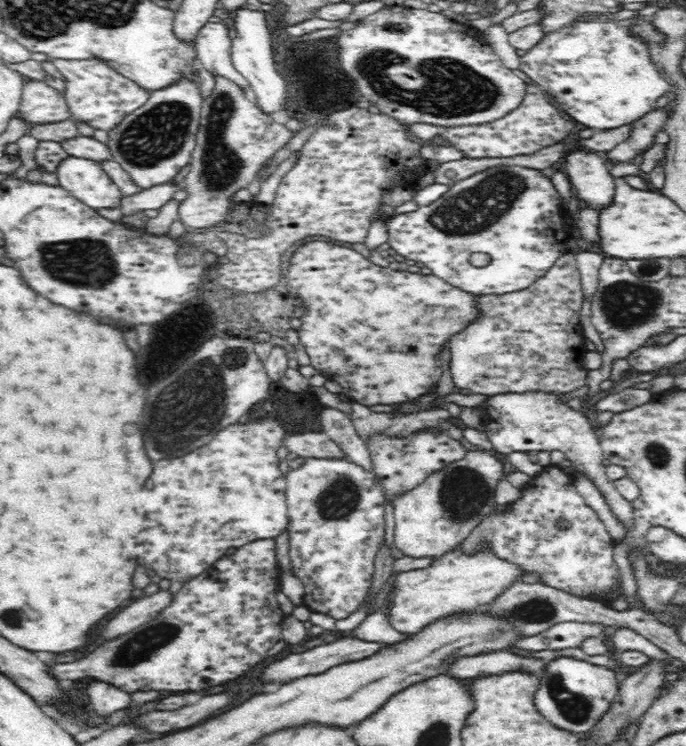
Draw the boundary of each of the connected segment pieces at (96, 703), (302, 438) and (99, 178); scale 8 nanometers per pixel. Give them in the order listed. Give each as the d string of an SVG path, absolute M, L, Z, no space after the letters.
M94 681L84 687L84 694L90 699L89 708L96 717L105 718L115 711L126 709L130 696L123 690L109 685L107 682Z
M323 431L286 434L282 437L281 446L287 448L289 452L294 452L298 457L347 458L338 444Z
M68 156L56 170L59 186L90 209L119 208L124 197L100 163Z

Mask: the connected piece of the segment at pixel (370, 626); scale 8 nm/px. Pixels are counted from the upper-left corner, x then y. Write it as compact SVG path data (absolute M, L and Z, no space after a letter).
M376 608L350 632L350 638L360 638L368 642L381 642L383 644L395 645L406 640L407 634L402 634L392 628L384 608Z

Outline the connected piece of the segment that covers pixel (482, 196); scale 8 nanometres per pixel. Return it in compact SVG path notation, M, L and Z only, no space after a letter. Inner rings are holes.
M516 164L488 167L448 187L440 198L428 206L418 207L408 214L392 215L384 219L388 230L388 245L407 262L420 262L432 270L437 278L460 288L464 292L479 295L506 295L528 289L540 280L564 254L569 253L566 240L570 232L564 228L562 197L540 170ZM474 252L490 256L484 270L472 270L470 257Z

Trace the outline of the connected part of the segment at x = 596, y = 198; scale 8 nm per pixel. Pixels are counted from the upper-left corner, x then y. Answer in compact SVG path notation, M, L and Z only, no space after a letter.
M574 148L566 154L566 174L576 196L584 202L584 206L594 210L604 210L614 200L614 180L608 172L604 160L590 152L589 148L582 150Z

